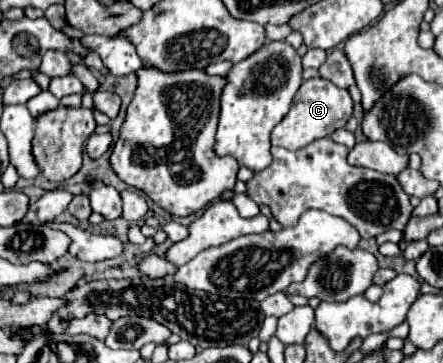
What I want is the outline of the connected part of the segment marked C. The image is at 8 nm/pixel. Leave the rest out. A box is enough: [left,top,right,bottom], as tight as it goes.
[271,77,353,151]

